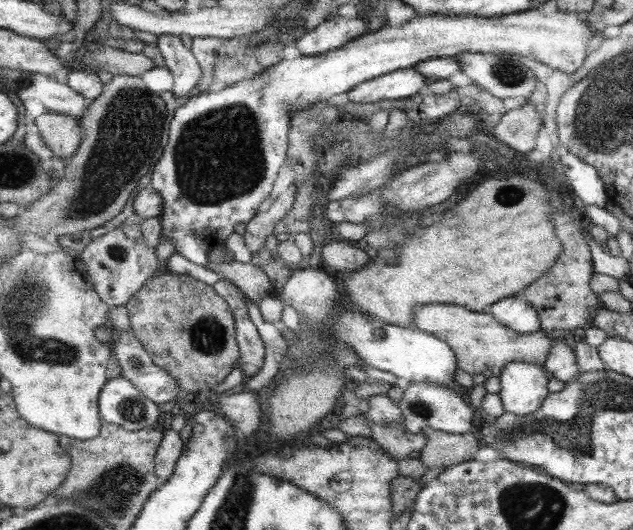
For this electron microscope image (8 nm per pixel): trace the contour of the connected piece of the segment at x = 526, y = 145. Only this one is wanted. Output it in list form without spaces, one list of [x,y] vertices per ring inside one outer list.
[[[527,101],[517,109],[506,111],[500,122],[491,128],[497,141],[515,149],[517,155],[522,156],[534,149],[542,124],[542,115],[535,105]]]

